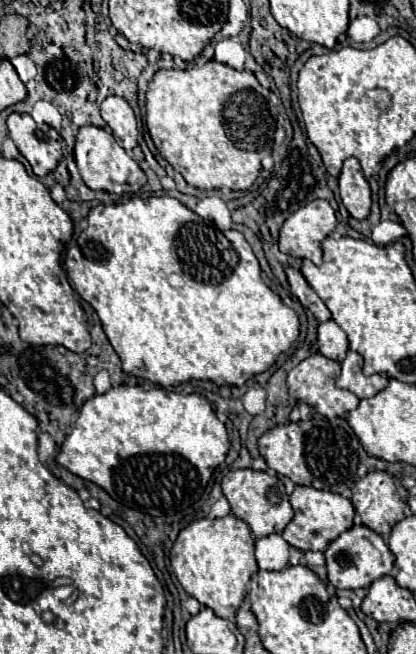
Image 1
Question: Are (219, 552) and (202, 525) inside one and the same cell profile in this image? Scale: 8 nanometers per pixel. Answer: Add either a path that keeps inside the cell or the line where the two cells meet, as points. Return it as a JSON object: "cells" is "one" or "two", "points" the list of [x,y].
{"cells":"one","points":[[200,536]]}

